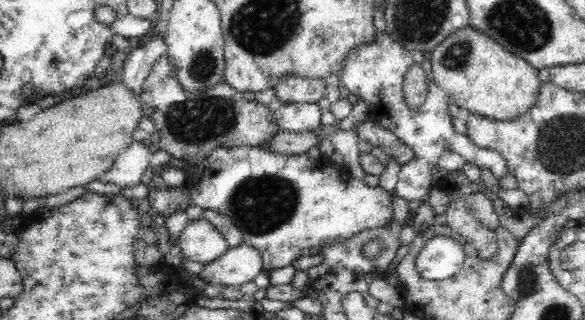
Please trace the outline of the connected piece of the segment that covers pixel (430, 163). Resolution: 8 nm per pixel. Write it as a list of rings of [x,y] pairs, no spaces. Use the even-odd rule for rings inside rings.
[[[376,31],[371,43],[356,47],[348,54],[341,72],[342,84],[350,94],[356,94],[364,100],[369,108],[370,118],[390,130],[414,151],[414,161],[400,168],[395,192],[406,201],[417,200],[420,203],[425,203],[430,198],[433,187],[431,171],[444,152],[460,154],[466,163],[490,170],[498,181],[509,173],[507,161],[500,152],[481,148],[473,144],[467,135],[456,133],[453,118],[448,112],[451,100],[434,81],[431,62],[427,57],[424,51],[405,49],[387,32],[382,34]],[[412,65],[420,66],[427,76],[427,95],[419,108],[410,108],[404,102],[403,76]]]

